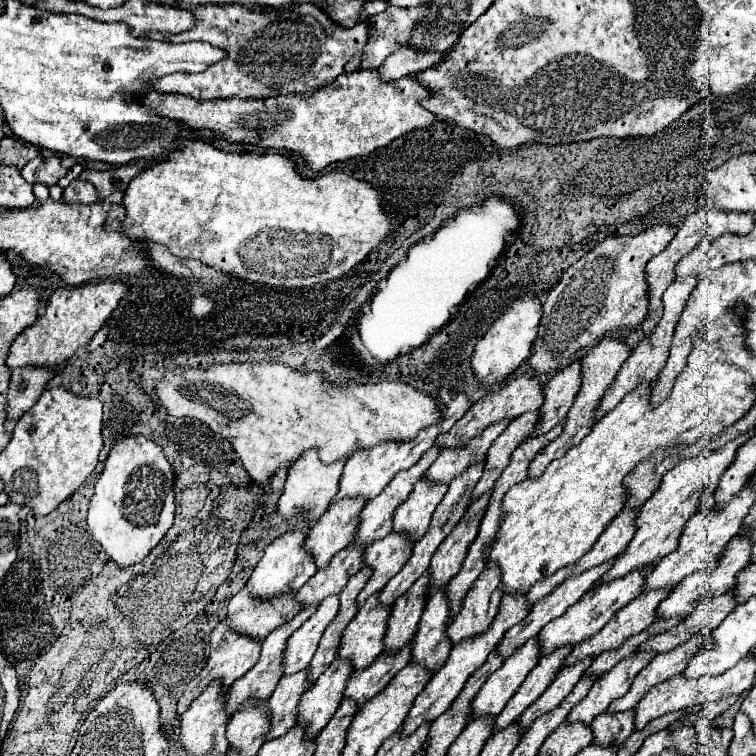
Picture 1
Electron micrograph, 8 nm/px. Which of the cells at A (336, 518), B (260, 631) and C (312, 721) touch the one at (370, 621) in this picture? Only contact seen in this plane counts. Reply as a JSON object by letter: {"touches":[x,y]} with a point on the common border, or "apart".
{"A":"apart","B":"apart","C":{"touches":[347,662]}}

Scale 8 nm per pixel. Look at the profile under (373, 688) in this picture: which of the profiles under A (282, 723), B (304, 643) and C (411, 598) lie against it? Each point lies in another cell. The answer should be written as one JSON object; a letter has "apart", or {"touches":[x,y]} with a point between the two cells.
{"A":"apart","B":"apart","C":{"touches":[396,652]}}

